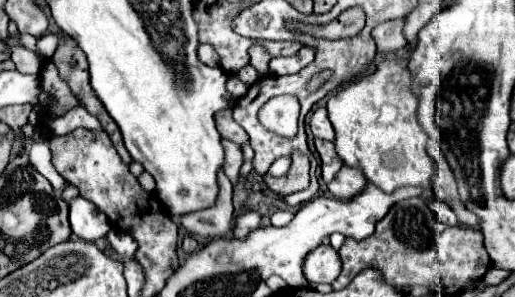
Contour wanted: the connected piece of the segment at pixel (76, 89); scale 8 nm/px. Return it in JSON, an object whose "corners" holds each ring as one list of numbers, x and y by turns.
{"corners":[[66,38,58,50,54,52,52,56,52,62,56,64,60,76,64,82,68,82,72,94,78,98,80,106,84,106,92,116,96,116,102,124,102,128,108,132,114,148,118,150,120,158,124,164,130,164,132,158,128,154,128,150,124,148,124,142,122,142,122,134,116,126,116,122,106,114,102,102,96,100,96,96,92,94,92,88,90,88,90,76,88,76,88,62,86,62,86,56,82,50,78,50,78,44,72,40,72,38]]}

